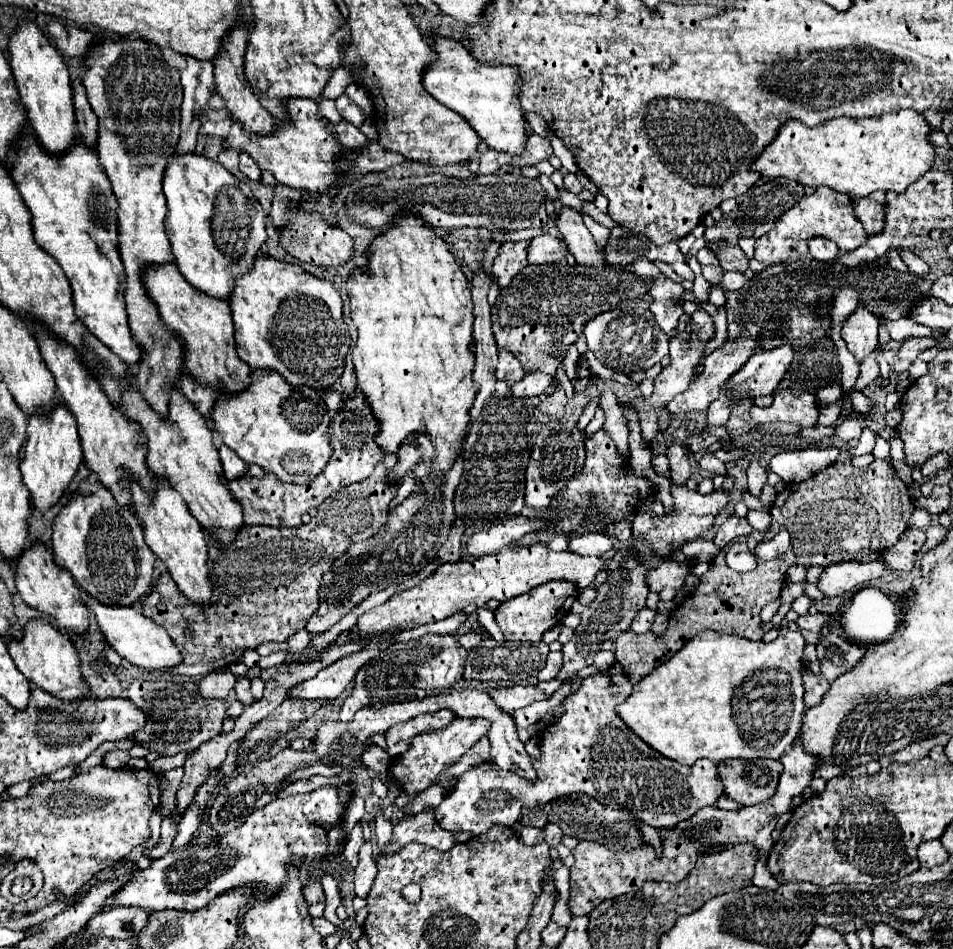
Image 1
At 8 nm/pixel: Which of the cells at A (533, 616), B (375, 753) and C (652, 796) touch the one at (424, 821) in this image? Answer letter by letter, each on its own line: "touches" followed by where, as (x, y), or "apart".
A: apart
B: apart
C: touches (437, 823)

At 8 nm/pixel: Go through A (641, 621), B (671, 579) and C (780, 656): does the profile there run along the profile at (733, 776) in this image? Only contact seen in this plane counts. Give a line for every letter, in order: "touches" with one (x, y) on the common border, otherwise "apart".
A: apart
B: apart
C: touches (748, 759)

